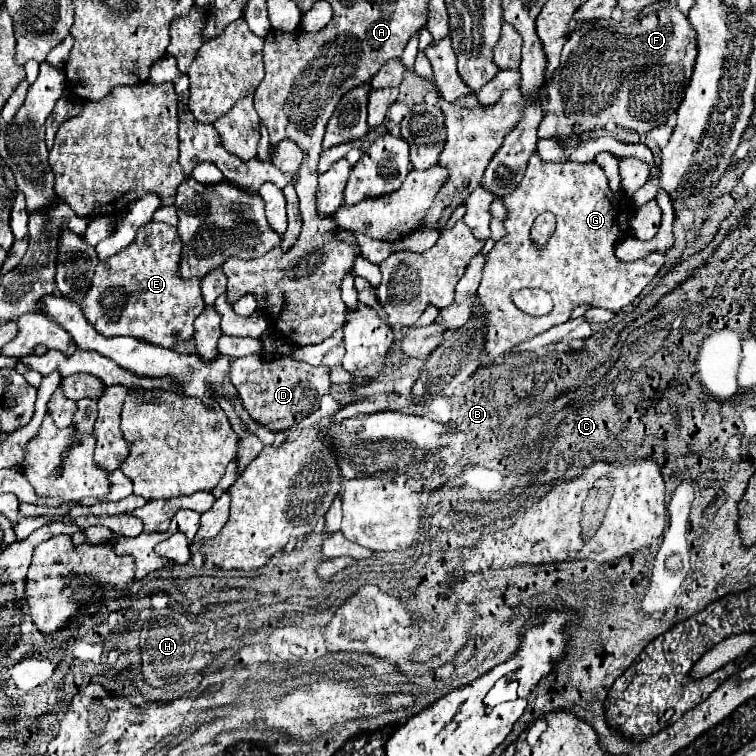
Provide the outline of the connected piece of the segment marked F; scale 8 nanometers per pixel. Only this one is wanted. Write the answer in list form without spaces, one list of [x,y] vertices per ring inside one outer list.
[[[676,7],[642,13],[636,19],[582,23],[564,45],[560,67],[548,87],[548,113],[538,135],[562,139],[562,143],[570,143],[570,149],[578,145],[582,133],[602,129],[610,121],[620,129],[644,135],[676,113],[696,57],[696,31]]]

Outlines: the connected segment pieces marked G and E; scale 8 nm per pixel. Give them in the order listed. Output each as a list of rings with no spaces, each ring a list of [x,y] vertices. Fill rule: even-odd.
[[[534,153],[530,157],[530,163],[528,163],[528,169],[526,169],[526,175],[524,175],[520,187],[512,195],[504,197],[504,203],[508,207],[508,219],[504,221],[504,227],[506,227],[508,235],[504,239],[500,239],[496,243],[496,247],[488,253],[488,263],[484,267],[482,283],[478,287],[478,297],[480,297],[480,307],[482,307],[480,313],[486,317],[486,323],[484,323],[486,337],[482,343],[484,347],[480,353],[480,367],[492,365],[498,357],[504,357],[514,345],[528,341],[528,339],[548,331],[554,325],[566,323],[570,319],[572,311],[582,303],[588,303],[594,307],[604,307],[610,311],[620,311],[622,307],[630,305],[644,287],[648,287],[648,283],[654,279],[654,275],[664,265],[662,253],[652,253],[646,259],[640,259],[634,263],[624,263],[624,261],[616,259],[614,251],[616,251],[618,243],[630,235],[630,227],[628,227],[630,209],[626,205],[628,197],[626,197],[626,193],[610,191],[604,171],[596,163],[590,163],[588,167],[590,169],[580,171],[578,163],[574,163],[574,161],[548,163],[548,161],[542,161],[538,157],[538,153]],[[544,211],[552,211],[556,215],[556,233],[550,237],[550,241],[546,245],[540,247],[540,245],[532,243],[530,227],[532,227],[534,219]],[[524,287],[546,289],[552,295],[554,311],[544,317],[530,317],[530,315],[522,313],[520,309],[516,309],[514,303],[510,301],[510,295]]]
[[[156,221],[142,225],[130,247],[98,263],[92,287],[80,305],[86,319],[106,337],[128,335],[168,349],[188,341],[194,319],[226,291],[226,275],[220,269],[210,271],[210,275],[201,279],[200,293],[198,279],[182,281],[178,277],[180,253],[182,241],[178,239],[176,227]]]

